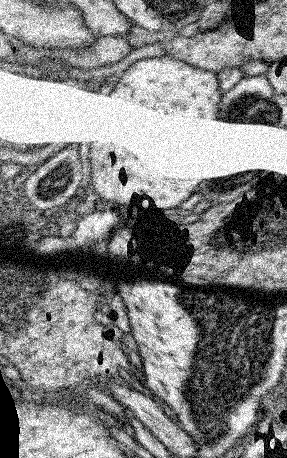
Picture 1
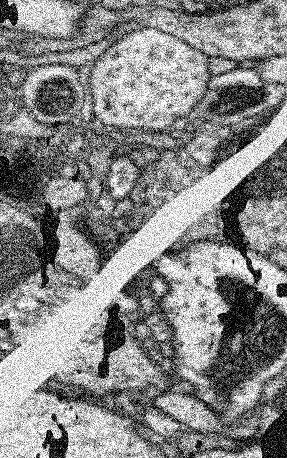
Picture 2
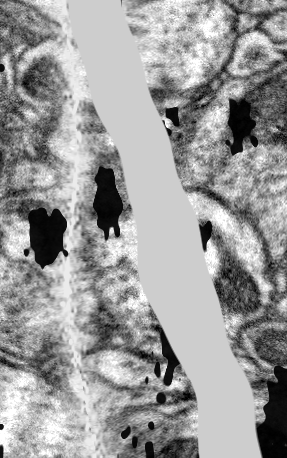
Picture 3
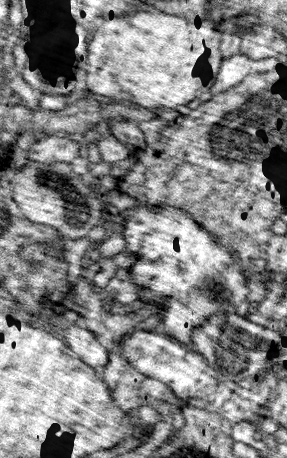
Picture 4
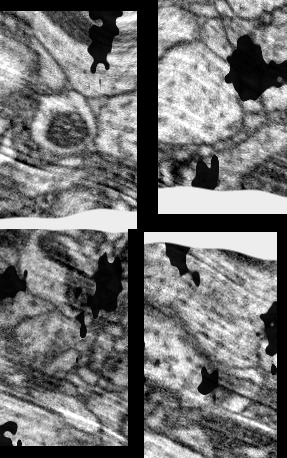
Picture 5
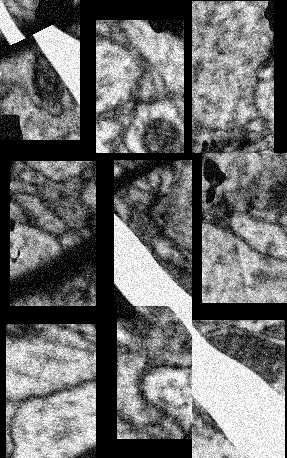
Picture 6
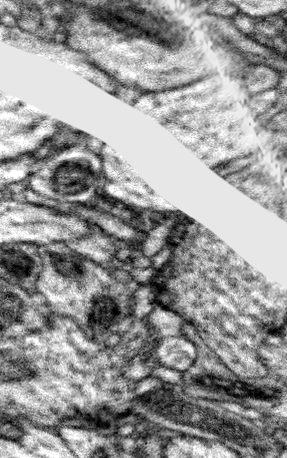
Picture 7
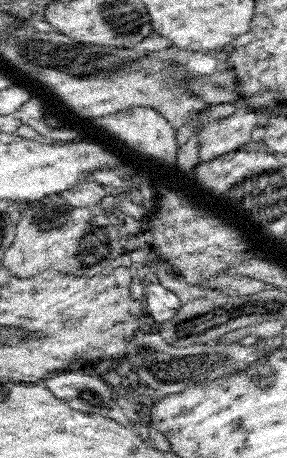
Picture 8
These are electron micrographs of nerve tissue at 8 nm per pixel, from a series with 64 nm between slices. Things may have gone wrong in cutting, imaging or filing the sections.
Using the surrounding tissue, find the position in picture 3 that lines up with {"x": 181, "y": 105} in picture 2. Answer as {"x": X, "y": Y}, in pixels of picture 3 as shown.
{"x": 210, "y": 64}

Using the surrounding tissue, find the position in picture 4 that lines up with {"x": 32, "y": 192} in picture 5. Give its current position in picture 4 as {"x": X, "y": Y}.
{"x": 17, "y": 132}

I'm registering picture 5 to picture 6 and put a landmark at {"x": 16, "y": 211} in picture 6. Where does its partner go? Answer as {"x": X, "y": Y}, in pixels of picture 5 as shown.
{"x": 206, "y": 36}

